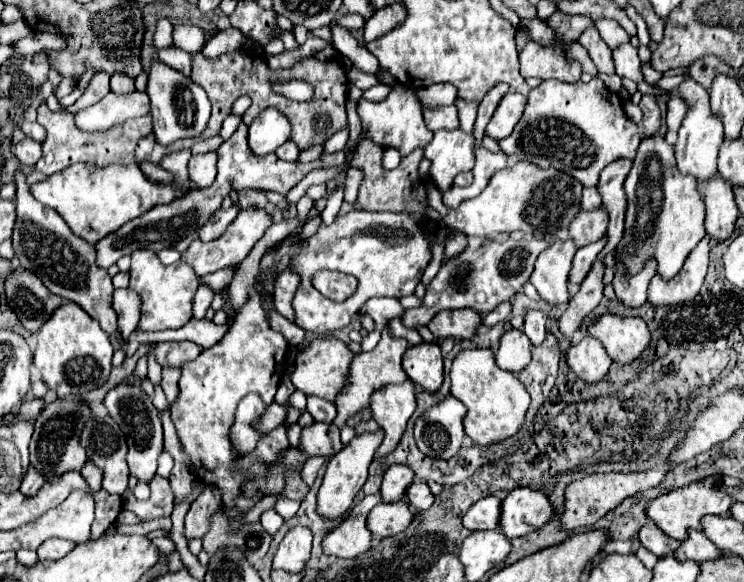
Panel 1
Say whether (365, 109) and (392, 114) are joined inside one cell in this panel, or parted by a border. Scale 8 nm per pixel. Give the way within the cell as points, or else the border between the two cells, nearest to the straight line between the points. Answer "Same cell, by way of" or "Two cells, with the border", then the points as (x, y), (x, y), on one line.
Same cell, by way of (379, 118)

